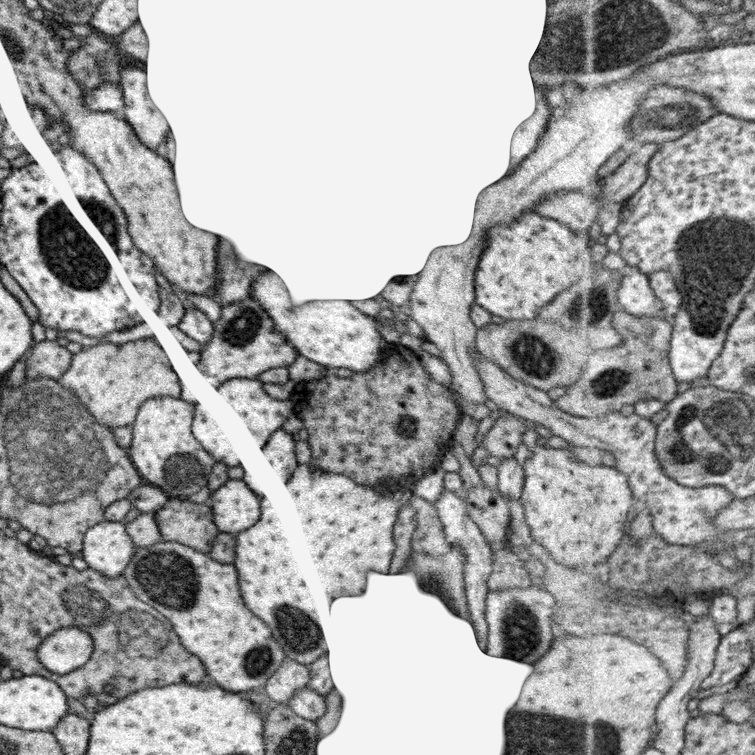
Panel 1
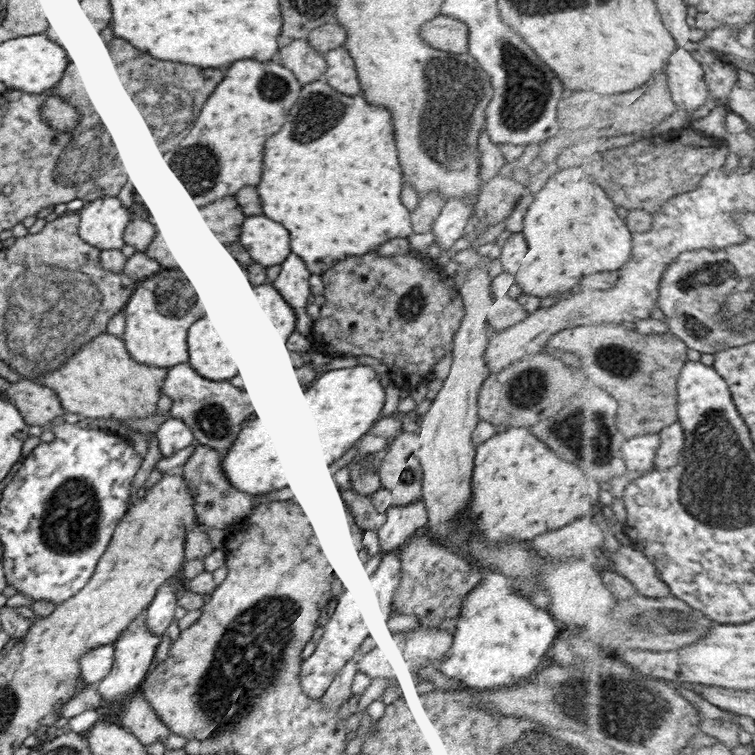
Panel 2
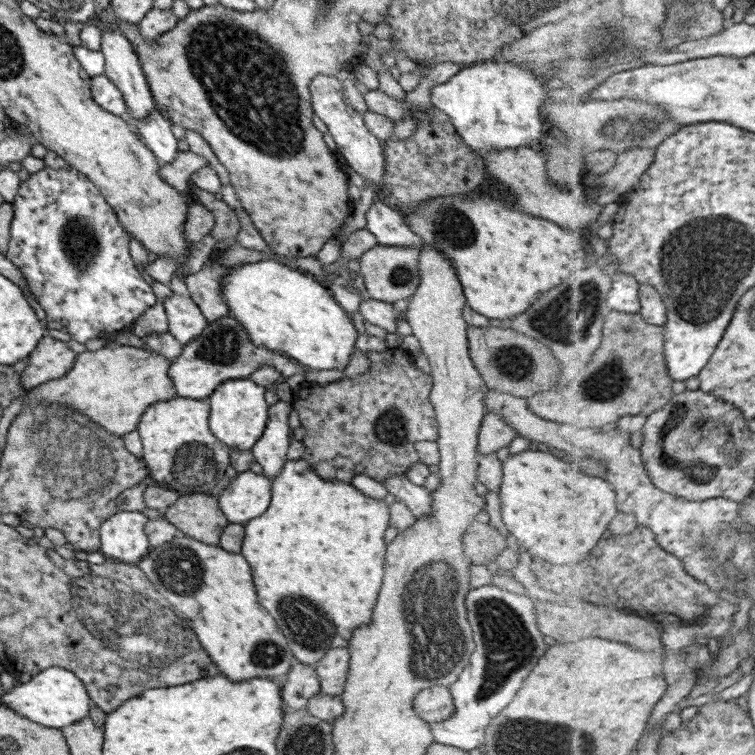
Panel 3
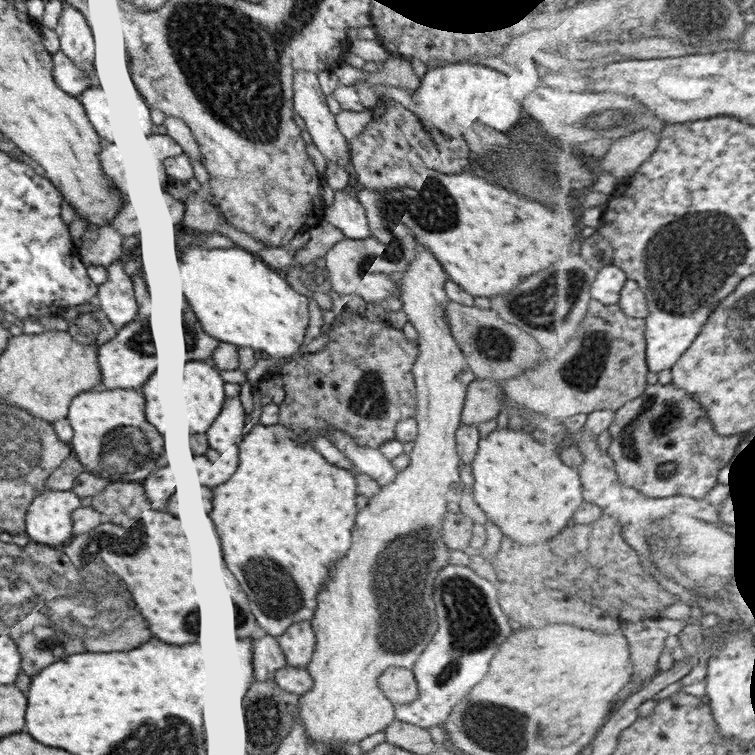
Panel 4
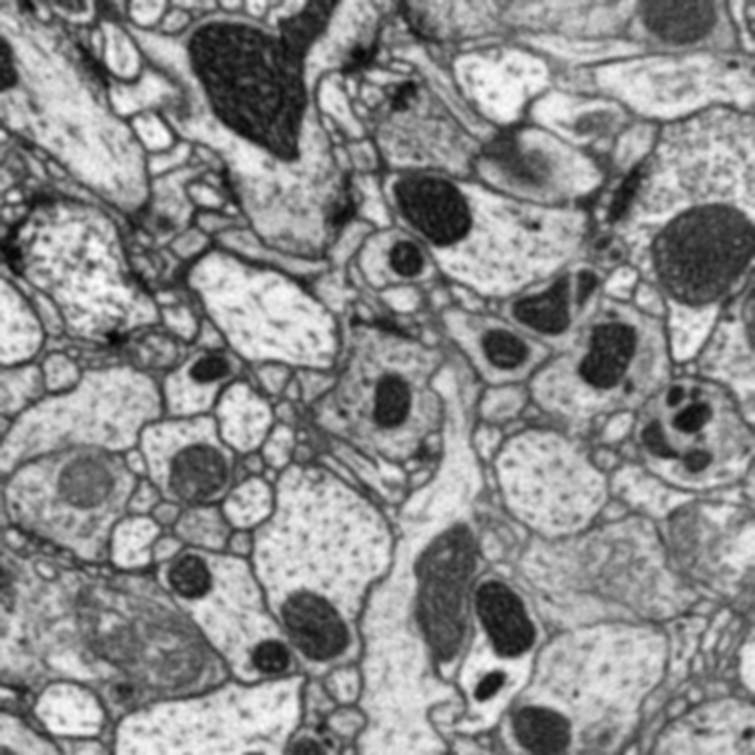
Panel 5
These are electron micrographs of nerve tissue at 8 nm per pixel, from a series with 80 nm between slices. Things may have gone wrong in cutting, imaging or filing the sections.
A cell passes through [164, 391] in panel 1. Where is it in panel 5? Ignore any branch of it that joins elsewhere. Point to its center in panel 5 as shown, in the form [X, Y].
[109, 405]

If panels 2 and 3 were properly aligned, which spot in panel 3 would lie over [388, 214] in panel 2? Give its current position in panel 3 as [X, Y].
[368, 524]

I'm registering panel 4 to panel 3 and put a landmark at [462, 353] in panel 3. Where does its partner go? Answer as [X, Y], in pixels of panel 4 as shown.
[446, 332]

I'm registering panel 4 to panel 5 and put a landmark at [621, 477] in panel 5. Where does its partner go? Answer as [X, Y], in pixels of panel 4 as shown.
[592, 478]

